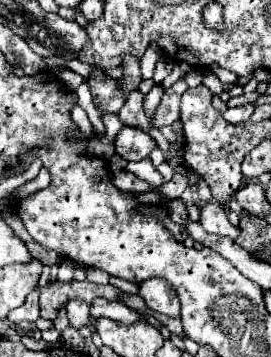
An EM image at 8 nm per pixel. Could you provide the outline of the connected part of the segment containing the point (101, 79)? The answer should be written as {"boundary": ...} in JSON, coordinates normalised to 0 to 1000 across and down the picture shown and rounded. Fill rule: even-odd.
{"boundary":[[[461,151],[446,185],[454,185],[446,218],[410,218],[373,190],[351,190],[321,218],[365,319],[432,319],[454,303],[476,258],[498,252],[520,230],[513,162],[491,162],[491,151]]]}

